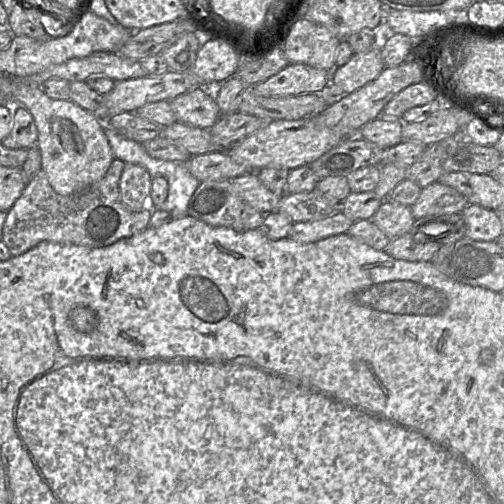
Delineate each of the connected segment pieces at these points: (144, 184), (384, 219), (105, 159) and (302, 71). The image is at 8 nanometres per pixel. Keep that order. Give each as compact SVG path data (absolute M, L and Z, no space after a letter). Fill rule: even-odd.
M126 163L119 181L123 203L133 211L141 211L149 205L152 176L140 165Z
M388 199L382 201L371 220L390 240L412 231L416 226L409 206Z
M14 78L11 80L11 105L24 106L32 114L38 131L37 147L41 154L41 167L57 194L70 196L80 193L105 175L114 155L104 132L104 123L98 116L70 99L52 99L43 92L41 86L24 84Z
M289 63L253 88L258 95L265 97L319 92L330 84L330 73L307 64Z

